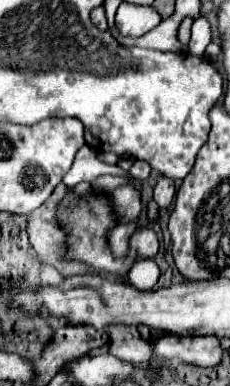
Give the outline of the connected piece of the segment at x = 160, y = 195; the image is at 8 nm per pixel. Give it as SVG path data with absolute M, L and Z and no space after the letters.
M158 179L156 187L154 187L154 201L158 203L160 211L166 211L170 209L170 205L174 203L174 195L176 195L176 189L174 189L174 181L172 179Z

